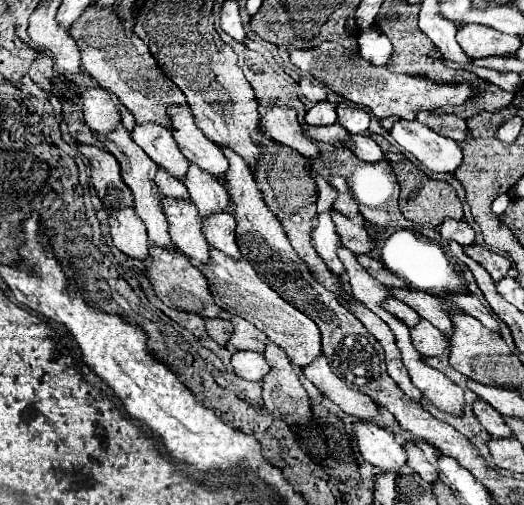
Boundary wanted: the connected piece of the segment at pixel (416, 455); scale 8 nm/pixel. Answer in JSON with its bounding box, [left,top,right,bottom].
[403,442,439,482]

